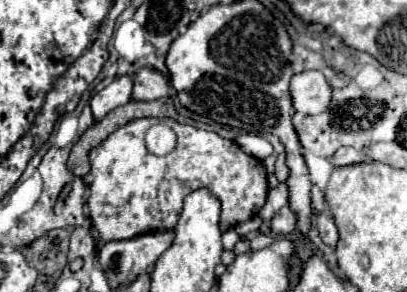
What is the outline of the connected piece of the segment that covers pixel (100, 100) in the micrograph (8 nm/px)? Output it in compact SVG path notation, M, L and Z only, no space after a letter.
M130 75L116 77L108 87L104 87L92 97L90 107L92 107L94 121L100 121L108 111L120 105L126 105L130 101L130 93L132 93L132 77Z

